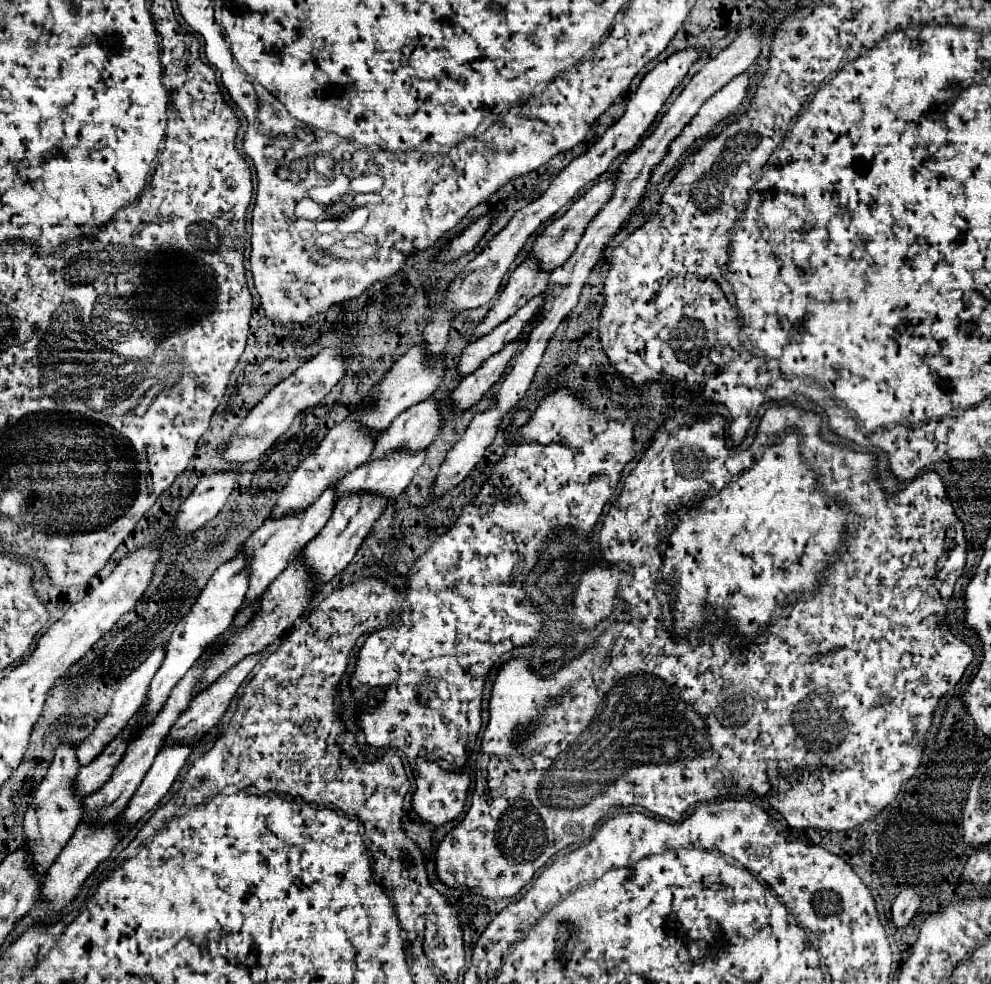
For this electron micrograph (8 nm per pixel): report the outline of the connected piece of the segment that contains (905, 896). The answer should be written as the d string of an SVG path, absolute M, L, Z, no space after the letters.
M909 887L909 889L903 889L897 899L893 901L893 907L891 907L891 915L893 915L893 923L895 927L905 927L909 925L909 921L913 919L915 911L919 909L921 905L921 893L915 887Z

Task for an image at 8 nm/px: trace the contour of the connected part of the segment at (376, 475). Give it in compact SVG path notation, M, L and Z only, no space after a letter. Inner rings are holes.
M397 449L387 451L385 457L377 461L365 461L341 481L341 491L337 491L337 499L349 491L373 491L385 497L395 499L401 491L411 483L415 471L423 465L425 449Z

